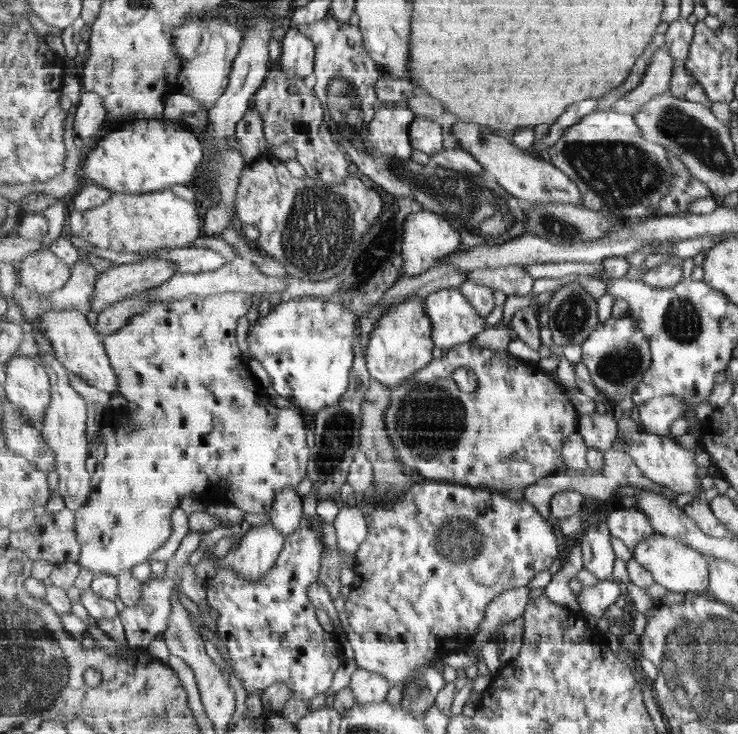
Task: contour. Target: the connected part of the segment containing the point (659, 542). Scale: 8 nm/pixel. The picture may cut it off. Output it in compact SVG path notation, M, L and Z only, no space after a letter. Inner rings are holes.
M659 534L657 537L649 537L649 539L641 541L632 553L633 558L654 574L657 583L666 586L670 591L697 593L697 596L710 595L710 562L706 555L695 550L691 545Z

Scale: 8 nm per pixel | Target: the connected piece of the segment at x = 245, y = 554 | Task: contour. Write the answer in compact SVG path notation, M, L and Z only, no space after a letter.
M269 517L267 523L251 527L242 536L238 549L227 554L224 562L247 580L260 580L278 562L285 545L286 538Z

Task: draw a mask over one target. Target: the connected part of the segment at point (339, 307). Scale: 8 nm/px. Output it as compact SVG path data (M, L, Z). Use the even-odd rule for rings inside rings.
M301 297L280 301L265 317L258 317L247 334L249 359L257 360L268 373L270 389L284 397L290 406L319 412L322 408L339 403L349 389L350 372L356 357L355 323L357 314L339 302L327 302L321 297Z

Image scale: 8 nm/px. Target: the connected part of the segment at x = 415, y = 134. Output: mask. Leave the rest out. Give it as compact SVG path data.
M416 117L410 126L411 144L413 148L427 155L435 155L443 148L443 128L435 121Z

